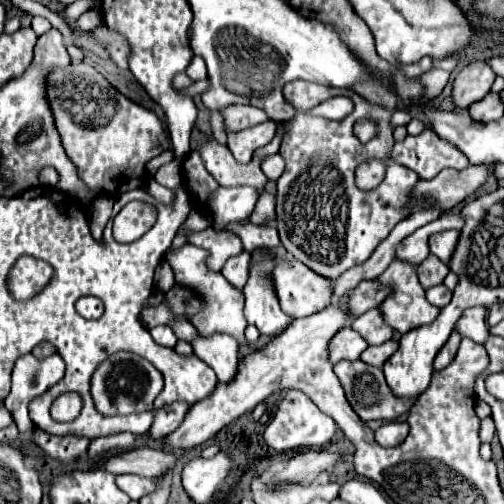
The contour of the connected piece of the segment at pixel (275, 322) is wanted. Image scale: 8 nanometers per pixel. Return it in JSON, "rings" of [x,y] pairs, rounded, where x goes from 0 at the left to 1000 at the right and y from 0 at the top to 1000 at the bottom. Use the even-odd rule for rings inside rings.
{"rings":[[[536,494],[516,498],[520,514],[512,522],[496,518],[492,562],[484,569],[484,625],[488,637],[496,645],[508,645],[520,665],[544,669],[579,641],[579,629],[560,621],[552,589],[544,585],[544,562],[536,562],[536,538],[548,526],[548,514],[536,506]]]}

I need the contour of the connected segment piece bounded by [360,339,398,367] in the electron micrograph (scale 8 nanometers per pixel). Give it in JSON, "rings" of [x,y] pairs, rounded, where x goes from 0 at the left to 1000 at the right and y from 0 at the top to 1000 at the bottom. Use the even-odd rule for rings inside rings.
{"rings":[[[766,677],[762,685],[746,685],[746,688],[726,688],[726,696],[714,704],[714,712],[738,728],[758,728],[770,708],[790,692],[790,681],[786,677]]]}

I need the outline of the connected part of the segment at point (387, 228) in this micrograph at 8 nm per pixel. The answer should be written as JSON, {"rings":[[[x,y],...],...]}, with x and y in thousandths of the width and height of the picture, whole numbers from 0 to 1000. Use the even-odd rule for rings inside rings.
{"rings":[[[611,161],[571,165],[563,173],[563,196],[591,220],[591,228],[567,240],[552,300],[567,319],[567,335],[548,359],[548,454],[560,486],[579,510],[607,522],[631,546],[667,554],[687,534],[722,522],[770,470],[782,446],[810,431],[806,403],[833,351],[798,327],[774,323],[762,359],[746,375],[714,379],[702,367],[706,327],[734,312],[770,312],[782,288],[782,252],[774,244],[778,220],[758,220],[758,212],[726,204],[726,196],[694,177],[643,173]],[[667,188],[698,196],[702,220],[690,232],[679,240],[655,240],[615,228],[615,216]],[[718,232],[738,232],[750,244],[750,272],[730,284],[714,284],[698,264],[702,244]]]}

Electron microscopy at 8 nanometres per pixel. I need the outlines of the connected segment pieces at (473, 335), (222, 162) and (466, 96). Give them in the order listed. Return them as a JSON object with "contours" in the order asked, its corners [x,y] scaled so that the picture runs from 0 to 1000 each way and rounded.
{"contours":[[[[937,609],[917,621],[901,649],[917,669],[940,673],[944,681],[960,681],[968,669],[968,645],[964,645],[964,613],[960,609]]],[[[405,280],[397,288],[397,308],[413,343],[425,355],[433,355],[440,371],[496,367],[520,379],[520,371],[532,359],[516,335],[516,315],[504,315],[496,323],[472,323],[456,304],[456,296],[429,280]]],[[[940,121],[917,133],[897,165],[897,200],[909,216],[929,216],[929,208],[960,196],[968,188],[984,149],[960,121]]]]}

